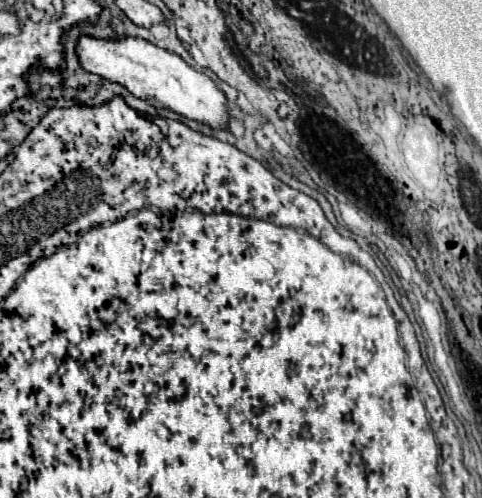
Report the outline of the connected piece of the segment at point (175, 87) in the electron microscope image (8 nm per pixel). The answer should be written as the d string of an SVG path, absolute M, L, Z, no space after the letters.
M81 35L75 47L79 63L85 71L103 77L105 81L119 83L129 89L139 99L145 99L153 107L161 109L167 107L187 119L201 121L215 129L223 129L229 125L227 115L227 99L215 87L215 83L201 71L189 67L179 55L157 47L141 37L113 37L113 39L99 39Z

